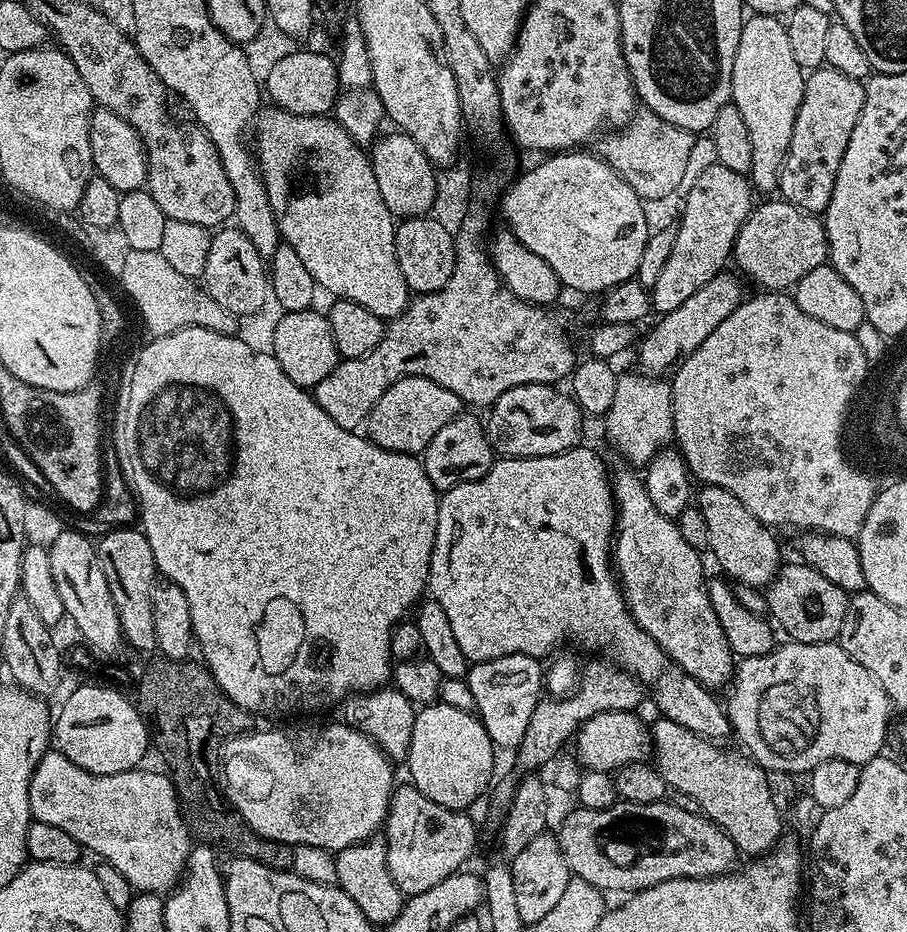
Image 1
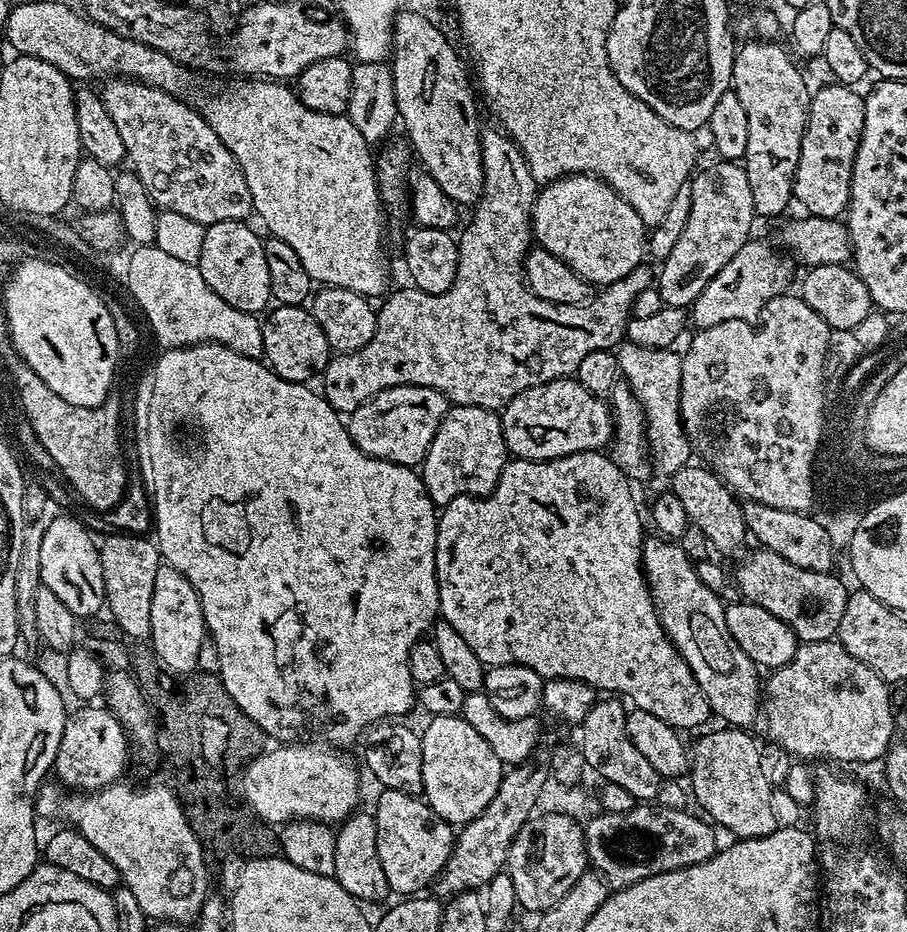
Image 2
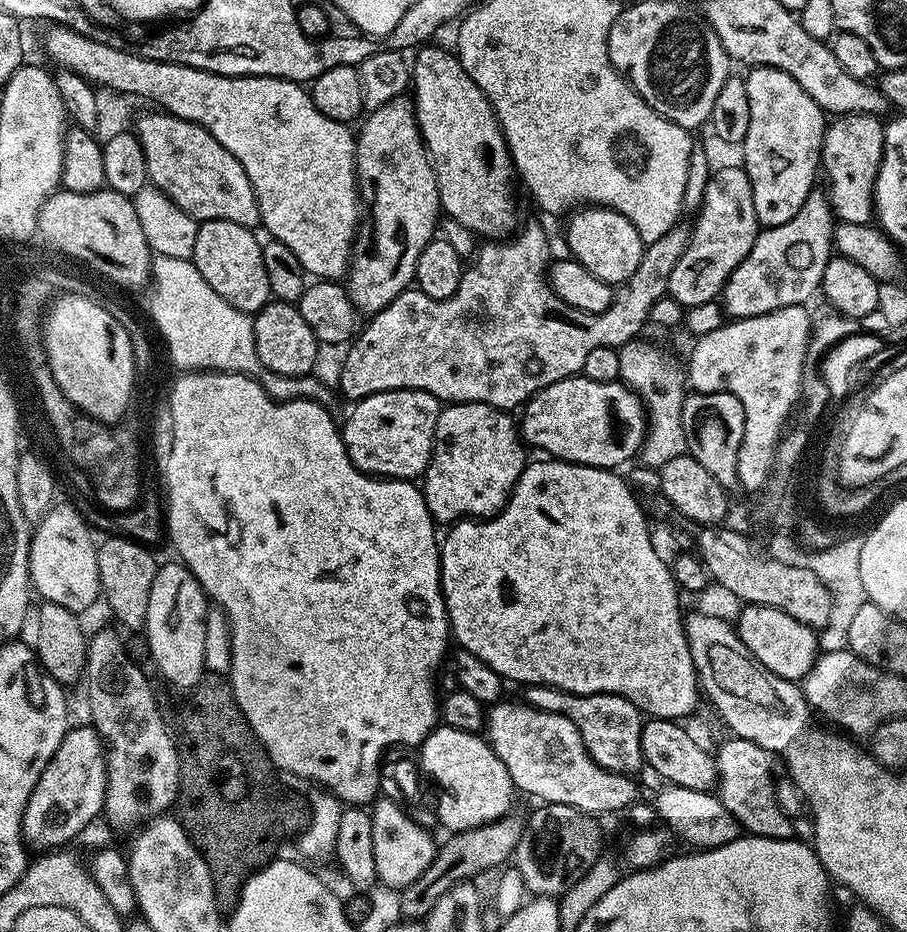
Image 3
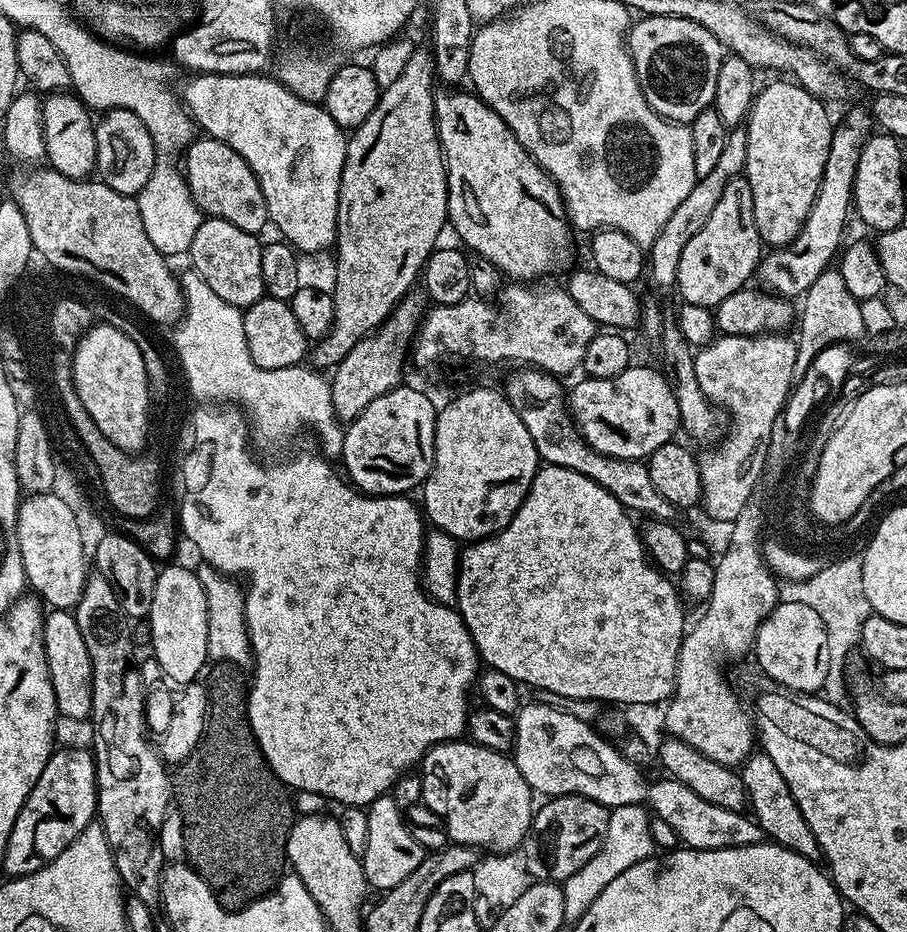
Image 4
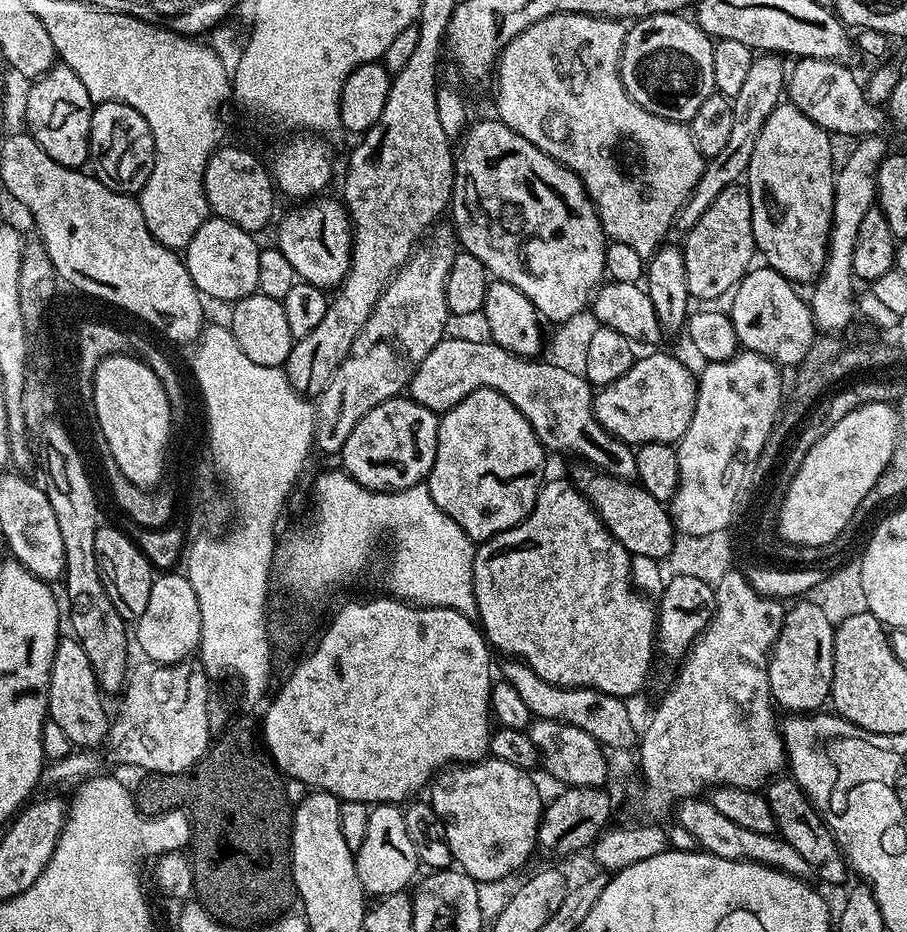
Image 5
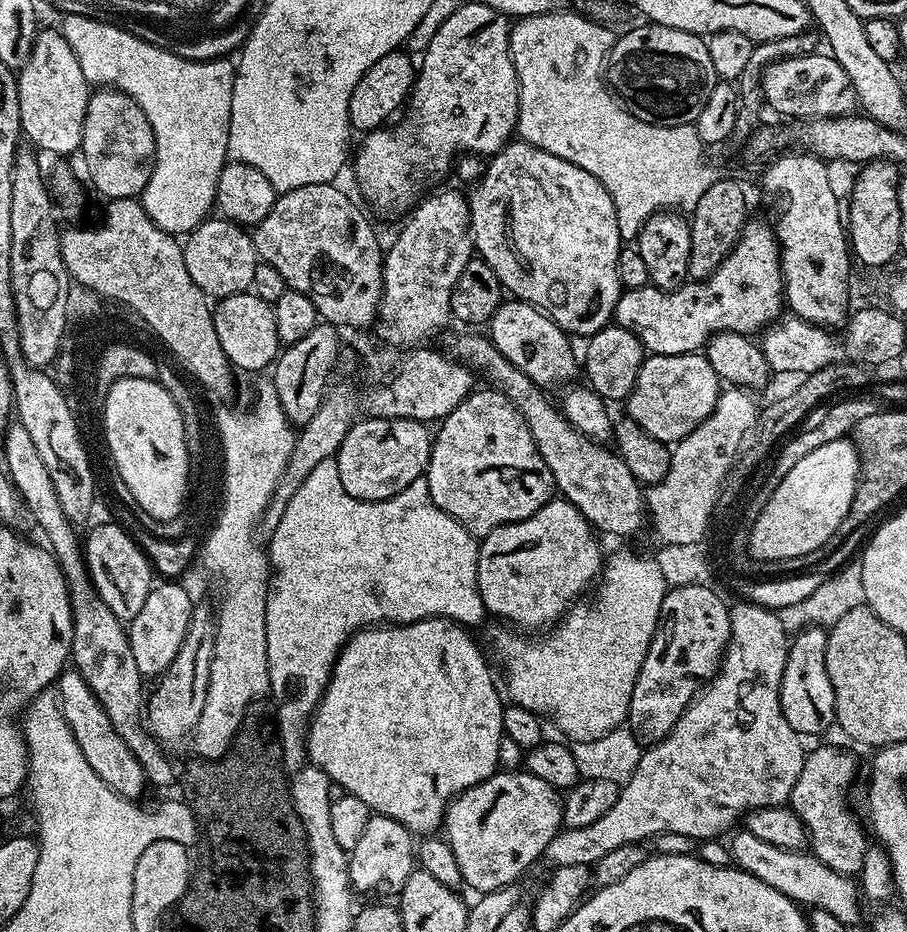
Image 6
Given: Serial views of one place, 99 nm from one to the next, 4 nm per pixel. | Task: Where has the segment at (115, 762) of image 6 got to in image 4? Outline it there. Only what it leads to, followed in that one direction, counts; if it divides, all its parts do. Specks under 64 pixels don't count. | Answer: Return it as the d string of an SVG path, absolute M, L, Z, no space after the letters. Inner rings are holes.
M52 610L44 618L44 649L46 650L46 666L50 670L50 682L54 686L54 702L56 703L57 713L61 717L69 716L72 720L87 721L92 715L92 695L94 694L94 670L90 662L90 650L86 650L86 641L82 638L82 630L78 630L78 622L75 615L68 610Z

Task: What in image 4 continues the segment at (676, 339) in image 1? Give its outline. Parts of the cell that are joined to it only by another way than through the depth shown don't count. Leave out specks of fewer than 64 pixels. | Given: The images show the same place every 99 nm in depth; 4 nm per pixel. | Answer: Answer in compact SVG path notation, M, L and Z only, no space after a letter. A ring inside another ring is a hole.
M867 107L852 108L833 127L830 154L826 154L826 170L822 170L822 182L814 206L802 226L802 230L790 243L776 246L763 257L758 269L759 287L773 296L785 298L803 297L820 274L830 268L838 251L845 243L844 227L848 224L848 212L853 211L852 187L858 154L864 141L874 132L874 117Z

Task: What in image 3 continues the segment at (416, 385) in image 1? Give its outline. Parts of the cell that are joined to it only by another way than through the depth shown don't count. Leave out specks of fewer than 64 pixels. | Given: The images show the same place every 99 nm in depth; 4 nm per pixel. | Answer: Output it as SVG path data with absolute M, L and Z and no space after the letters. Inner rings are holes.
M399 388L393 392L376 392L365 400L355 401L351 405L352 413L348 421L343 421L342 435L344 445L354 462L369 476L382 476L389 480L411 480L423 477L432 457L432 439L436 423L440 417L441 401L417 388Z

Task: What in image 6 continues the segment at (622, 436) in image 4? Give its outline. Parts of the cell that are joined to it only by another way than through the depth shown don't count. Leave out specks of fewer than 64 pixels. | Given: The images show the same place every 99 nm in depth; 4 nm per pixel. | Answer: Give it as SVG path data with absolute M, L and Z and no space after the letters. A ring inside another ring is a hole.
M687 352L677 356L645 355L638 382L626 401L627 419L638 422L646 434L658 438L663 444L672 446L677 440L686 438L712 413L722 391L722 381L714 374L707 355Z

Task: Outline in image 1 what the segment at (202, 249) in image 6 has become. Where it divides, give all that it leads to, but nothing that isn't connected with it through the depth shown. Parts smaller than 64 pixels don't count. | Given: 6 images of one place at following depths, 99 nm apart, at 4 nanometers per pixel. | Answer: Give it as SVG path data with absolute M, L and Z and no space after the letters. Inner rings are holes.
M224 226L212 232L202 284L210 298L230 315L237 318L254 315L270 293L270 268L244 232L235 226Z

